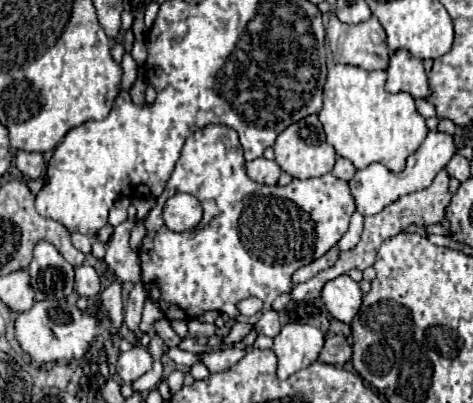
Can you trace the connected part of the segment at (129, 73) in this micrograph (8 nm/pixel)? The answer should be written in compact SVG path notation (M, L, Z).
M124 54L122 70L124 70L124 74L122 74L122 88L124 88L124 90L130 90L130 86L132 86L134 80L136 80L136 64L134 64L134 60L132 60L130 54Z

